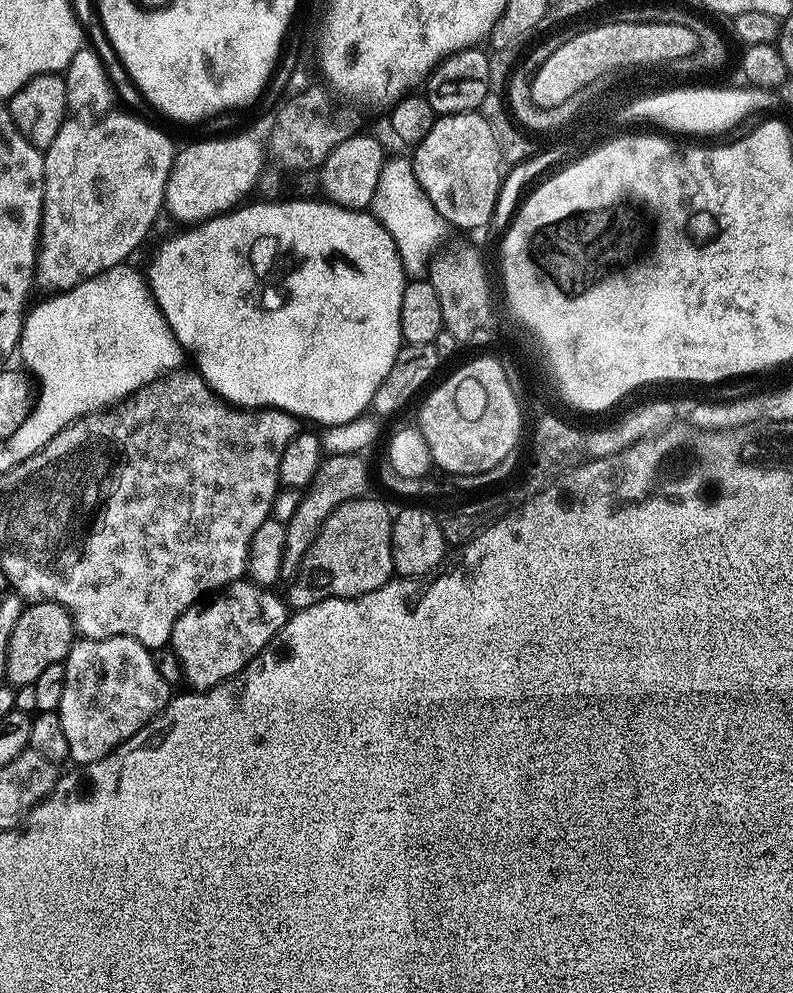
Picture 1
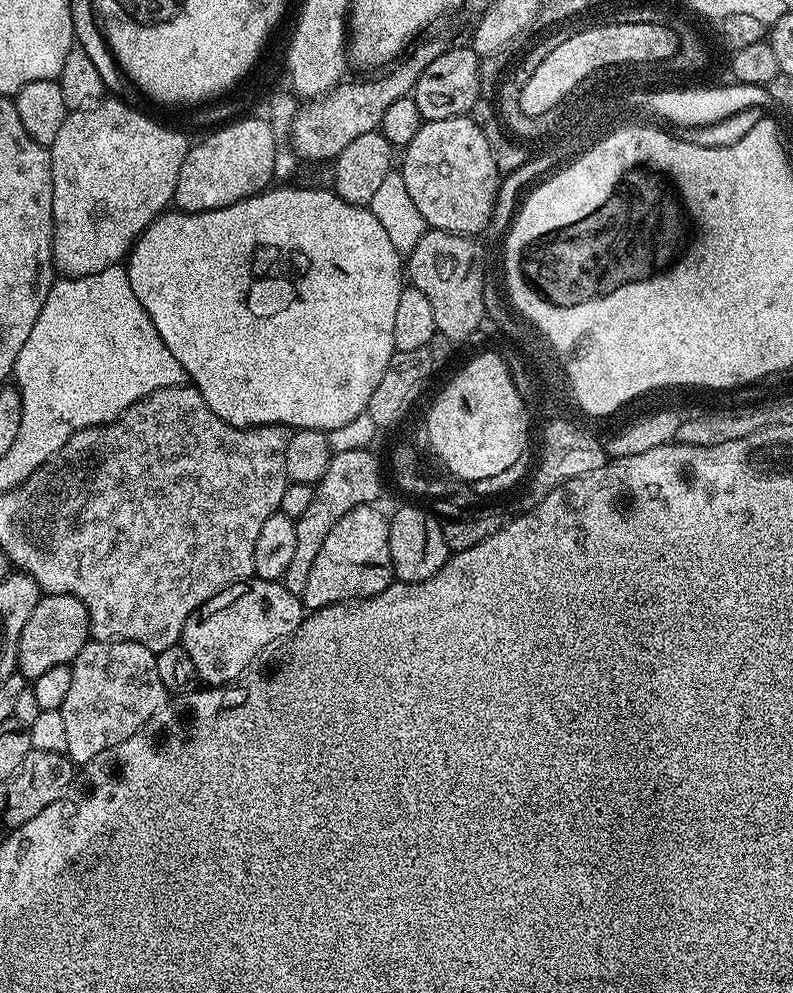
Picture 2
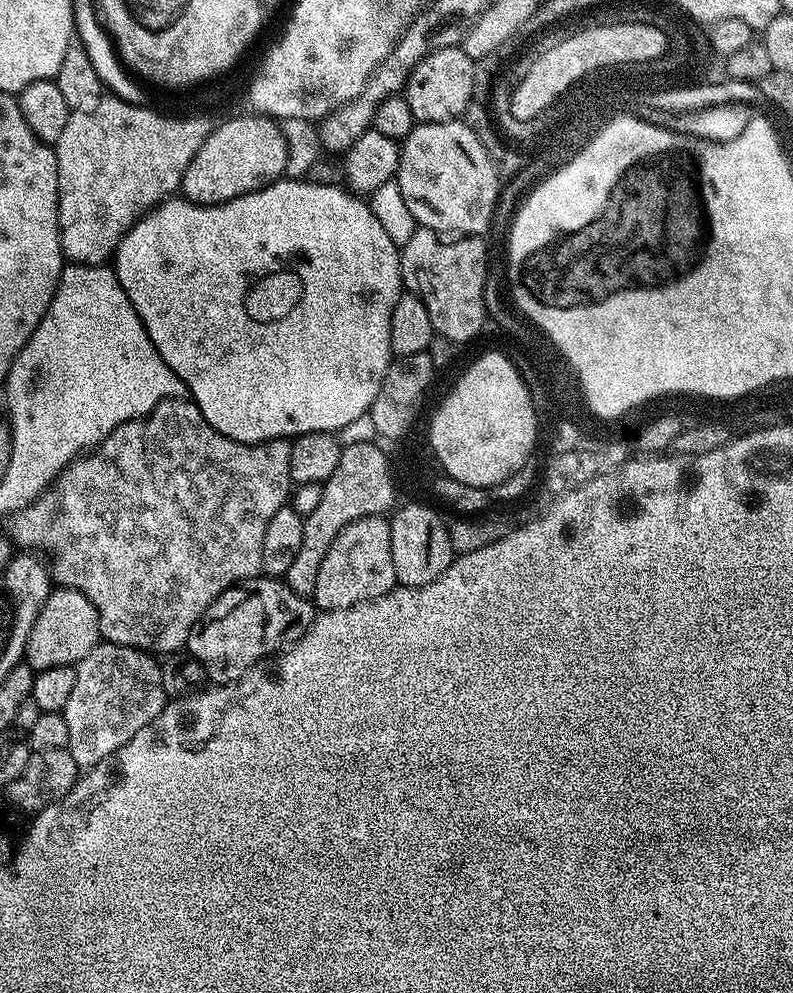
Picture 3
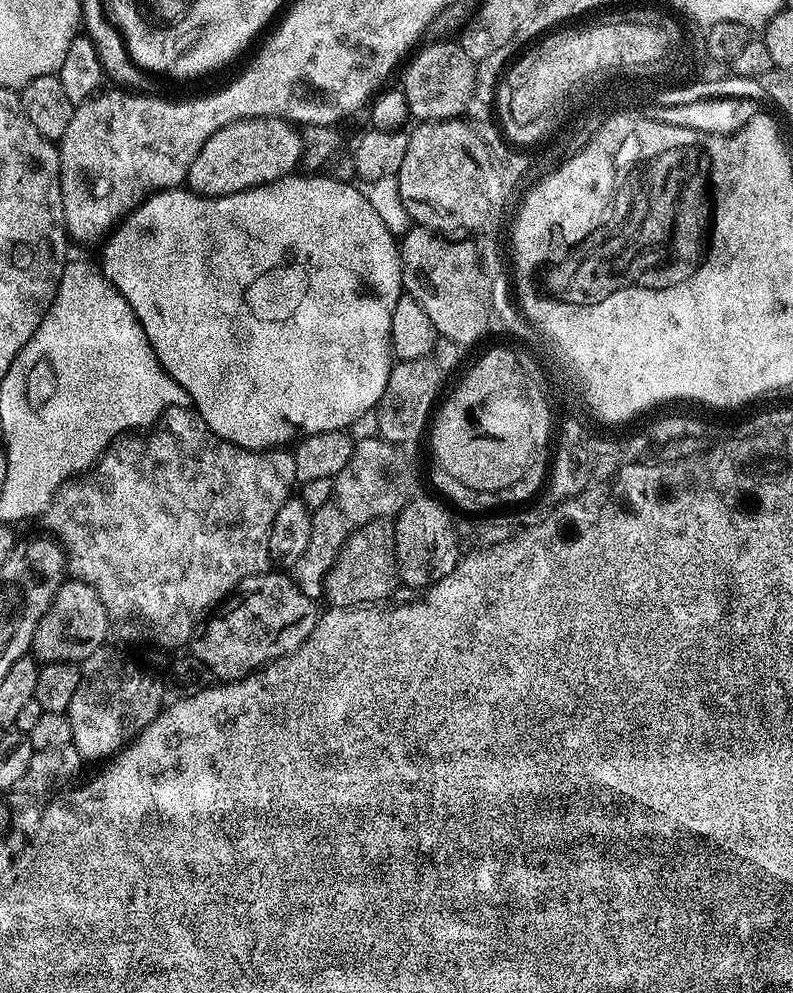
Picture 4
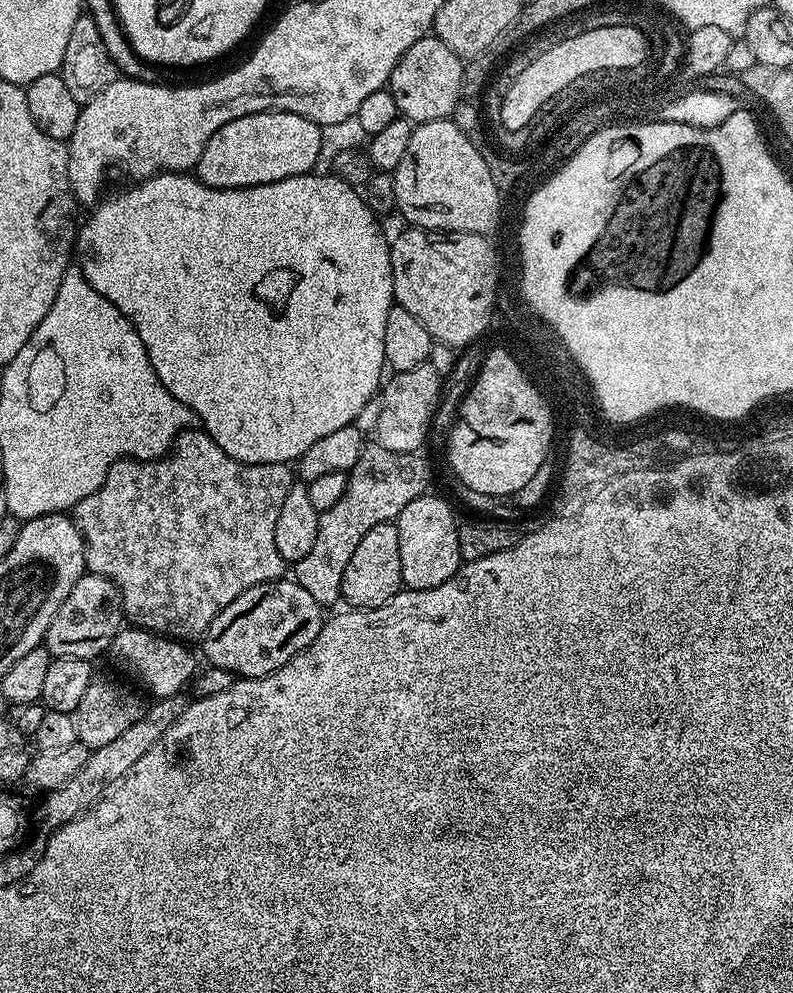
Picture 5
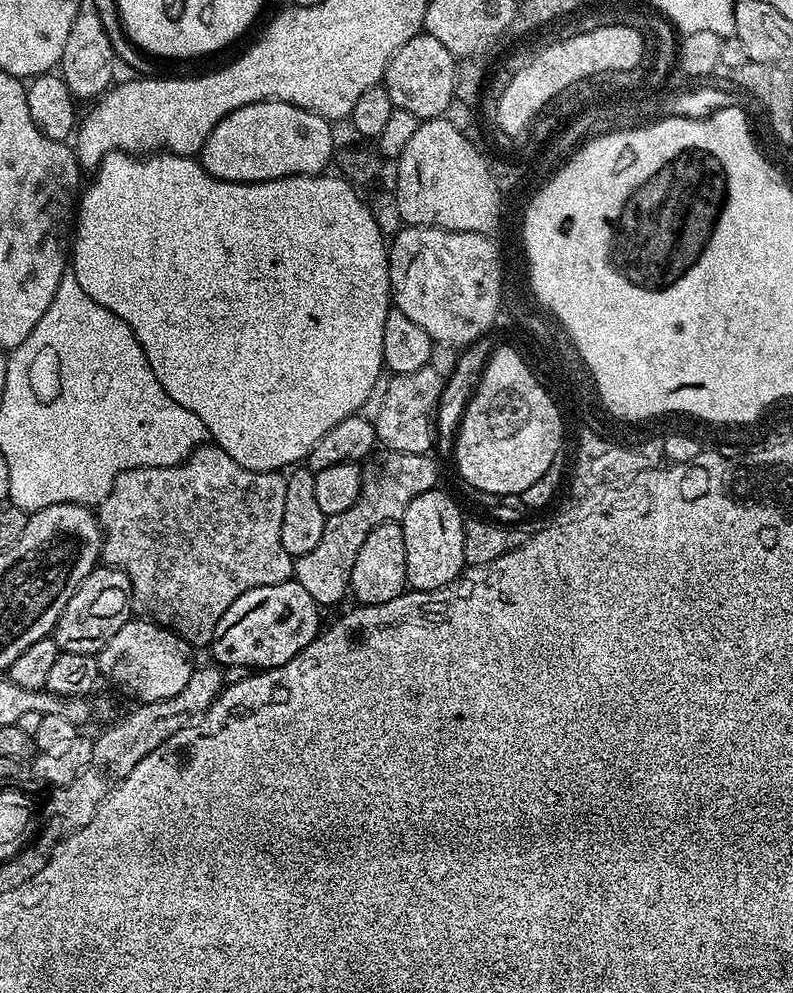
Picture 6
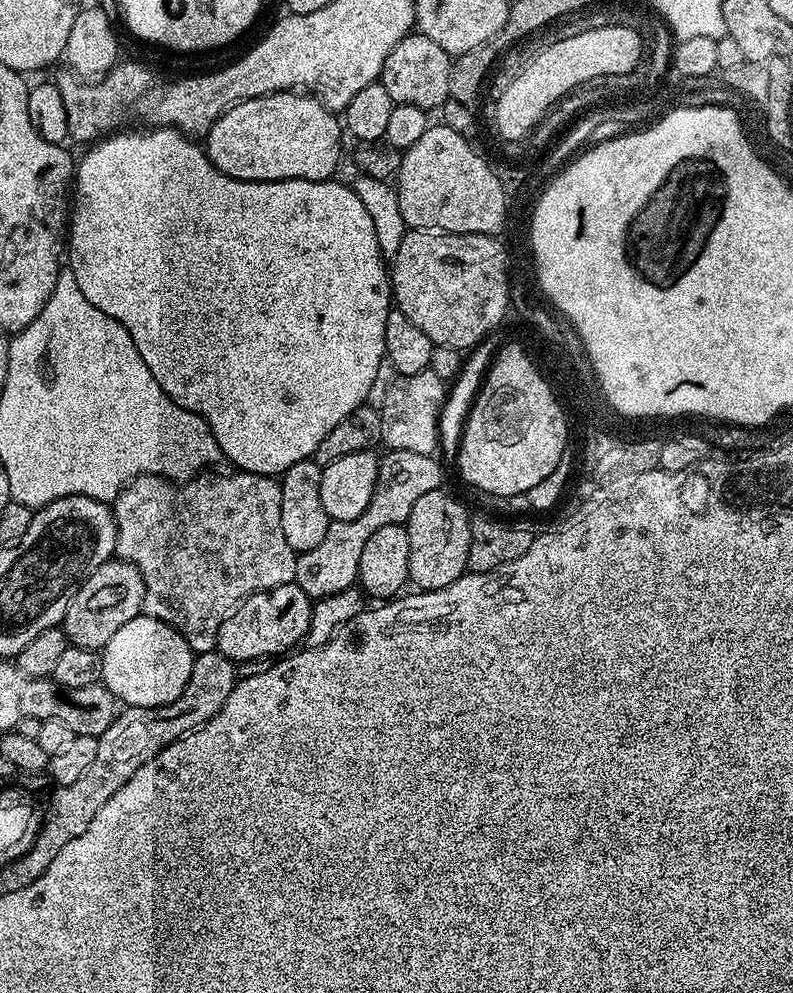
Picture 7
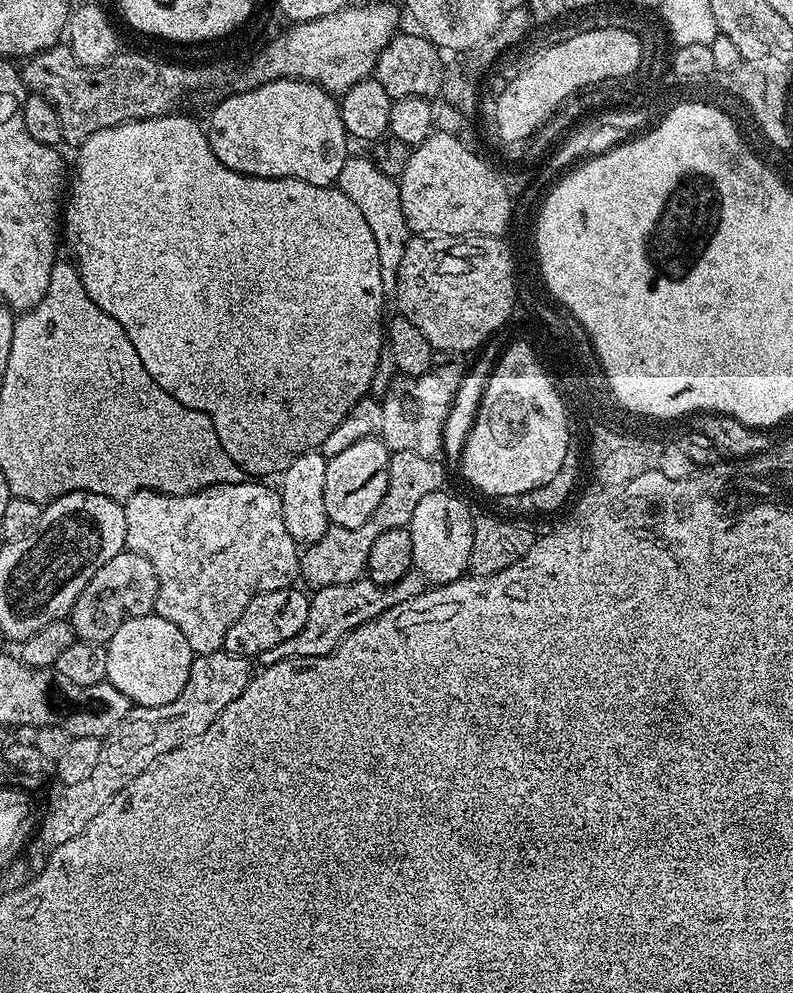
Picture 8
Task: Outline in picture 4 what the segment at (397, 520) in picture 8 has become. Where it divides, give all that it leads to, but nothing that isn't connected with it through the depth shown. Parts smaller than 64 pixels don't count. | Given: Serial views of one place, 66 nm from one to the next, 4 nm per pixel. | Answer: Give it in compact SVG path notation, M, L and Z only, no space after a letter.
M379 435L353 443L350 462L346 462L346 466L342 466L339 476L335 477L329 500L324 506L312 513L310 543L307 544L305 552L302 553L302 558L298 558L298 562L294 562L294 566L290 569L292 581L298 586L298 590L302 590L302 594L306 594L306 598L317 602L325 599L324 583L330 570L344 549L345 542L359 528L366 526L371 520L394 518L417 495L418 489L416 487L420 484L420 476L416 473L415 466L400 452L403 451L397 445L381 440Z

